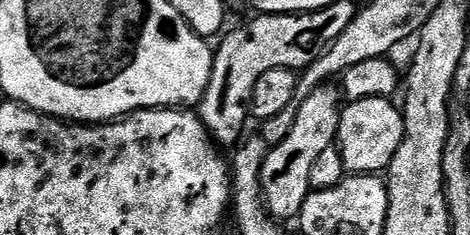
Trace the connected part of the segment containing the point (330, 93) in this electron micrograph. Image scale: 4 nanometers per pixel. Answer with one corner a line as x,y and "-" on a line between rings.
332,83
319,85
312,93
300,101
298,119
282,143
271,146
267,152
264,166
261,169
261,183
264,188
264,204
268,212
276,219
282,217
299,218
300,209
310,192
310,167
337,140
340,131
340,110
342,93

